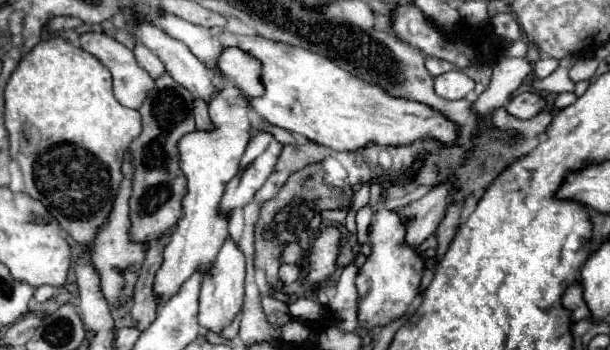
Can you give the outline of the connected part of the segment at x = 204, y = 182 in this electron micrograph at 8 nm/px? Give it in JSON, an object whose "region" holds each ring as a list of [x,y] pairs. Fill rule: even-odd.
{"region":[[[226,48],[218,62],[218,76],[224,80],[218,96],[208,104],[210,118],[216,126],[212,132],[194,130],[180,140],[180,168],[188,178],[188,194],[182,200],[184,214],[178,220],[178,230],[170,236],[164,248],[164,262],[156,274],[154,290],[160,302],[168,300],[182,282],[186,282],[194,270],[208,270],[214,262],[220,246],[228,238],[228,220],[218,214],[218,204],[224,194],[226,184],[238,170],[244,148],[250,140],[250,120],[248,120],[248,98],[264,94],[260,82],[260,62],[240,48]]]}

